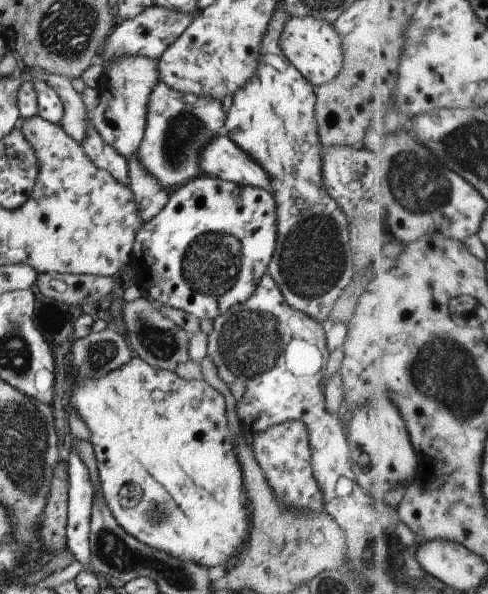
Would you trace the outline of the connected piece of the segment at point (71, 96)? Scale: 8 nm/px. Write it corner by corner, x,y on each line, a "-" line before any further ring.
39,68
29,69
33,77
33,83
37,80
45,82
59,95
59,100
64,106
61,128
63,128
65,134
68,134
81,145
83,138
87,138
87,118
90,118
91,115
83,105
81,94
73,88
72,80
63,75
43,72

